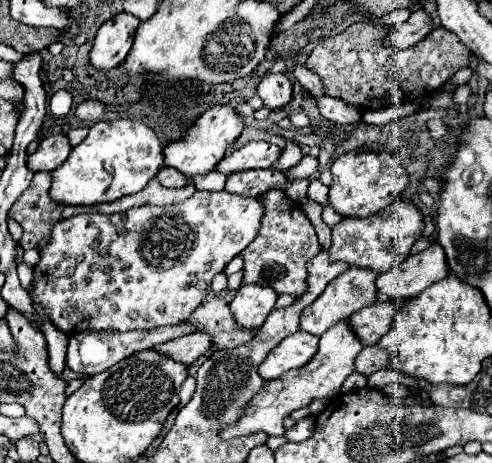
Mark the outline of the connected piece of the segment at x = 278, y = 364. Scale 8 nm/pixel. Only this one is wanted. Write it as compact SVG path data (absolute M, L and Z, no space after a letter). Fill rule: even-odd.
M302 330L290 334L274 350L270 350L270 354L260 366L260 376L274 380L288 370L308 364L308 360L312 360L318 350L318 340L318 336Z

